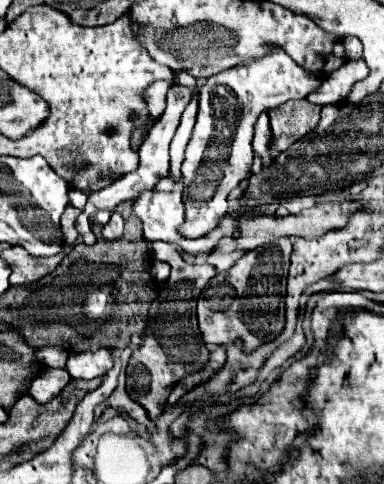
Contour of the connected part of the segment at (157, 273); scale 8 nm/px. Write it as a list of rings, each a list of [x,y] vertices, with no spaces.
[[[154,260],[154,264],[152,264],[152,276],[154,276],[154,280],[158,280],[158,282],[168,280],[168,276],[170,276],[170,266],[168,266],[166,262]]]

